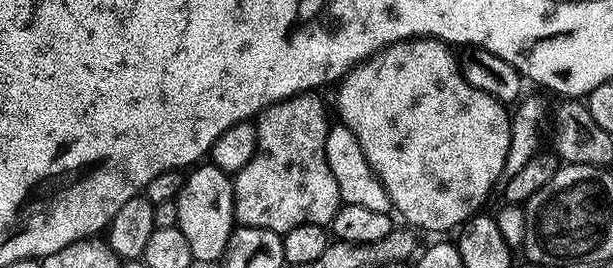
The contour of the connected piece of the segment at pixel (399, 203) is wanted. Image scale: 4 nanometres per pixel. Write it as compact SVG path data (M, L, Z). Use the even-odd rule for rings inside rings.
M433 38L398 40L350 69L337 85L337 88L339 87L337 119L345 124L348 130L352 130L352 134L356 134L356 142L360 142L360 150L364 150L364 158L368 158L368 166L372 166L379 182L384 186L393 211L395 213L398 211L411 224L411 226L409 225L411 229L423 228L426 232L446 232L449 228L454 227L457 229L481 209L478 207L485 202L486 195L494 188L494 183L498 179L498 183L503 179L504 162L508 158L508 146L510 145L512 116L507 105L503 104L501 100L484 94L484 90L476 90L476 86L468 86L458 65L458 56L450 52L453 52L451 45Z

